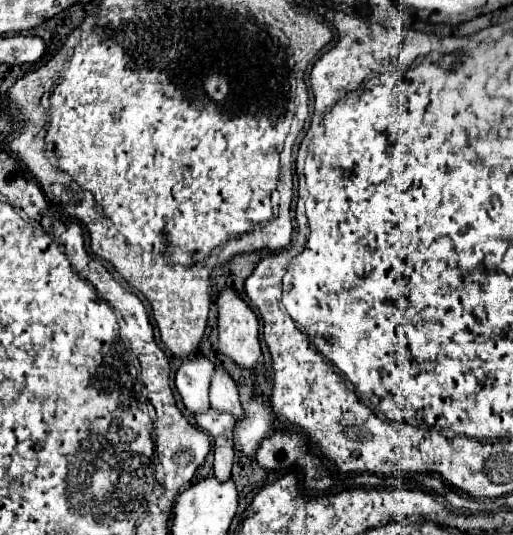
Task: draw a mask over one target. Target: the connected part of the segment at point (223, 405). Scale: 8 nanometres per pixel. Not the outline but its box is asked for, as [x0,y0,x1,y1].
[209,368,243,420]

